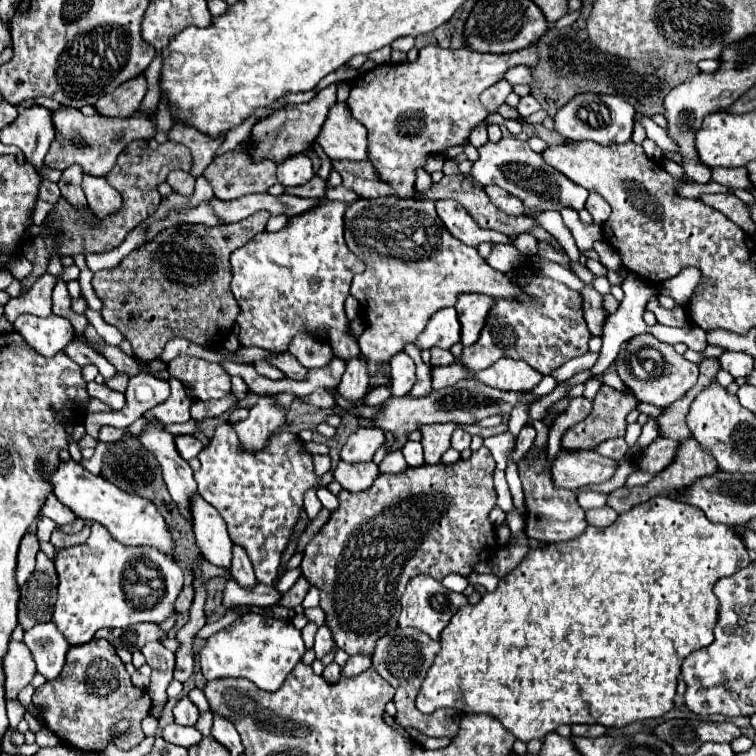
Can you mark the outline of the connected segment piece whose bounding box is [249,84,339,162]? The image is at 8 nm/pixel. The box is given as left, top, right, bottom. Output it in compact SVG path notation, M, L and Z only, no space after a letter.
M331 84L327 88L323 88L313 100L305 102L305 104L295 104L295 106L285 106L277 112L273 112L271 116L267 118L261 118L255 126L253 126L253 132L251 132L251 138L253 138L253 150L249 152L255 160L263 160L263 158L269 158L273 162L281 162L293 154L299 154L303 150L307 150L315 138L319 136L321 132L321 126L327 118L327 112L329 108L337 102L337 86L339 84Z

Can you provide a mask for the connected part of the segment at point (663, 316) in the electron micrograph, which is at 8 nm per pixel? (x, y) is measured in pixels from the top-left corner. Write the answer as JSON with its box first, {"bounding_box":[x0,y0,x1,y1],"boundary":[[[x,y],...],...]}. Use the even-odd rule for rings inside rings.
{"bounding_box":[646,300,687,328],"boundary":[[[650,300],[646,309],[654,313],[660,324],[679,328],[687,325],[687,315],[683,307],[665,309],[658,304],[658,300]]]}

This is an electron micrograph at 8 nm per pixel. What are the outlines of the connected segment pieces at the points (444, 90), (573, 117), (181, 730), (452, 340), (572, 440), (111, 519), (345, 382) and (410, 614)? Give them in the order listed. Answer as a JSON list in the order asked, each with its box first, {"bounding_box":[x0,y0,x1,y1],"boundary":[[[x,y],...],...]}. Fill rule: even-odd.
[{"bounding_box":[347,42,539,198],"boundary":[[[537,42],[509,54],[477,54],[467,48],[461,50],[443,50],[439,46],[425,46],[419,50],[419,58],[415,62],[405,64],[381,64],[369,72],[363,72],[351,84],[351,94],[347,98],[347,106],[351,114],[367,124],[369,130],[369,162],[377,168],[379,176],[395,186],[399,198],[411,198],[415,186],[415,168],[423,168],[425,158],[429,154],[441,154],[445,148],[453,144],[463,144],[473,126],[487,118],[487,110],[479,102],[479,94],[503,80],[505,72],[513,66],[539,64]]]},{"bounding_box":[555,94,635,144],"boundary":[[[579,94],[569,100],[555,116],[555,130],[567,140],[593,140],[597,144],[623,144],[629,142],[635,128],[635,108],[621,96]]]},{"bounding_box":[163,724,203,746],"boundary":[[[169,724],[165,730],[163,730],[163,738],[171,744],[177,744],[177,746],[193,746],[193,744],[199,744],[199,740],[203,740],[203,734],[195,728],[195,726],[181,726],[181,724]]]},{"bounding_box":[415,308,461,350],"boundary":[[[443,308],[431,316],[427,328],[423,334],[419,334],[419,340],[415,342],[419,350],[429,350],[433,346],[439,348],[451,348],[461,340],[461,326],[459,326],[459,316],[455,308]]]},{"bounding_box":[561,384,637,450],"boundary":[[[603,384],[593,398],[593,412],[571,426],[561,442],[565,450],[593,450],[599,442],[625,434],[625,416],[637,406],[635,398]]]},{"bounding_box":[49,460,175,558],"boundary":[[[73,460],[61,462],[57,472],[49,480],[53,482],[55,496],[65,506],[69,506],[79,518],[103,524],[109,530],[109,534],[125,546],[151,546],[163,552],[165,556],[175,558],[175,542],[167,528],[167,522],[163,520],[155,504],[151,504],[151,500],[129,492],[121,492],[121,488],[117,488],[115,484],[107,482],[101,476],[93,476]]]},{"bounding_box":[337,356,369,404],"boundary":[[[363,356],[349,360],[347,362],[347,370],[343,374],[341,384],[337,386],[337,392],[347,400],[357,404],[359,400],[363,400],[365,392],[369,388],[369,376],[367,376],[367,366]]]},{"bounding_box":[399,574,467,640],"boundary":[[[427,574],[415,576],[401,598],[401,616],[399,616],[399,628],[417,628],[425,634],[429,634],[433,640],[439,640],[441,630],[447,626],[451,616],[459,610],[459,606],[467,604],[467,598],[463,594],[447,590],[441,582]]]}]

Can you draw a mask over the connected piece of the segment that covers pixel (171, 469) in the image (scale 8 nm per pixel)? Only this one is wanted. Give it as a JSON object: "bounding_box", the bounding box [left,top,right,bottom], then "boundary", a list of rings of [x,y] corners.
{"bounding_box":[137,420,197,518],"boundary":[[[147,420],[145,430],[137,436],[143,448],[147,448],[151,454],[155,454],[161,470],[163,470],[163,480],[167,484],[167,490],[171,498],[177,502],[181,508],[181,514],[191,518],[189,514],[189,498],[197,490],[197,484],[193,480],[193,470],[187,460],[175,452],[175,442],[173,434],[169,434],[163,424],[157,420]]]}

